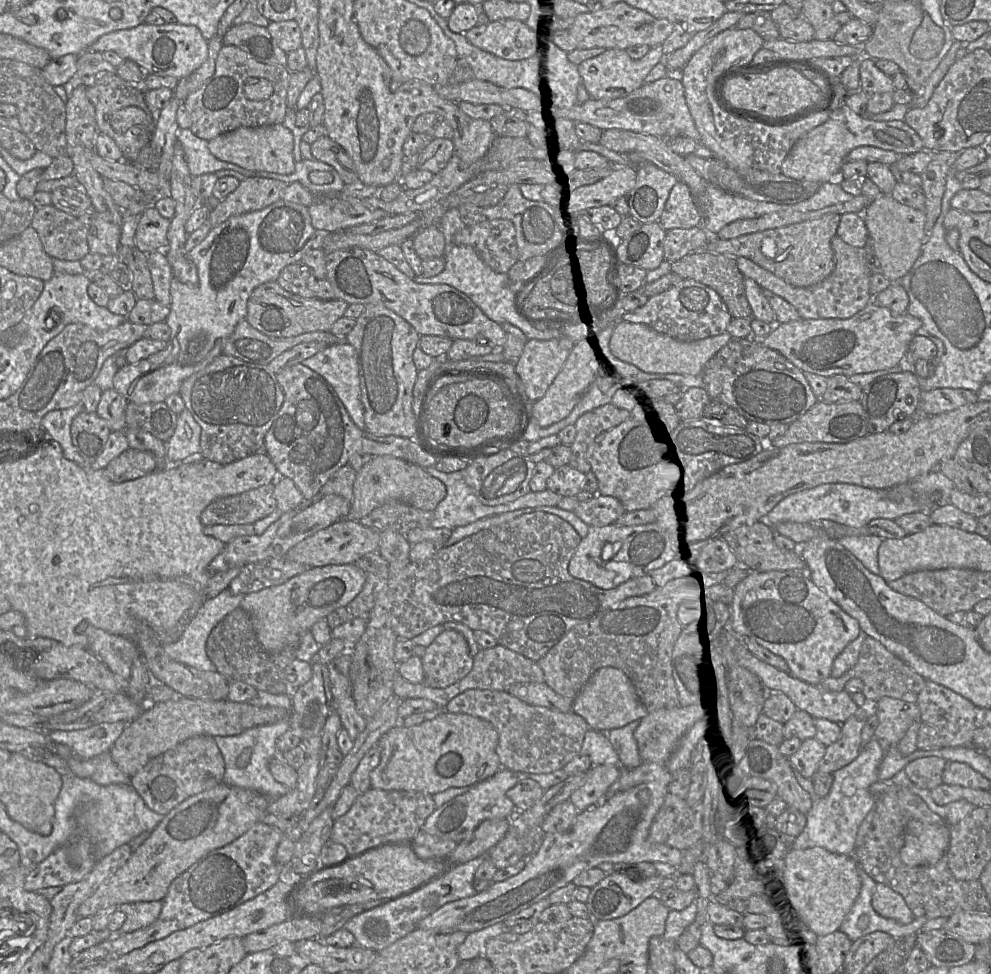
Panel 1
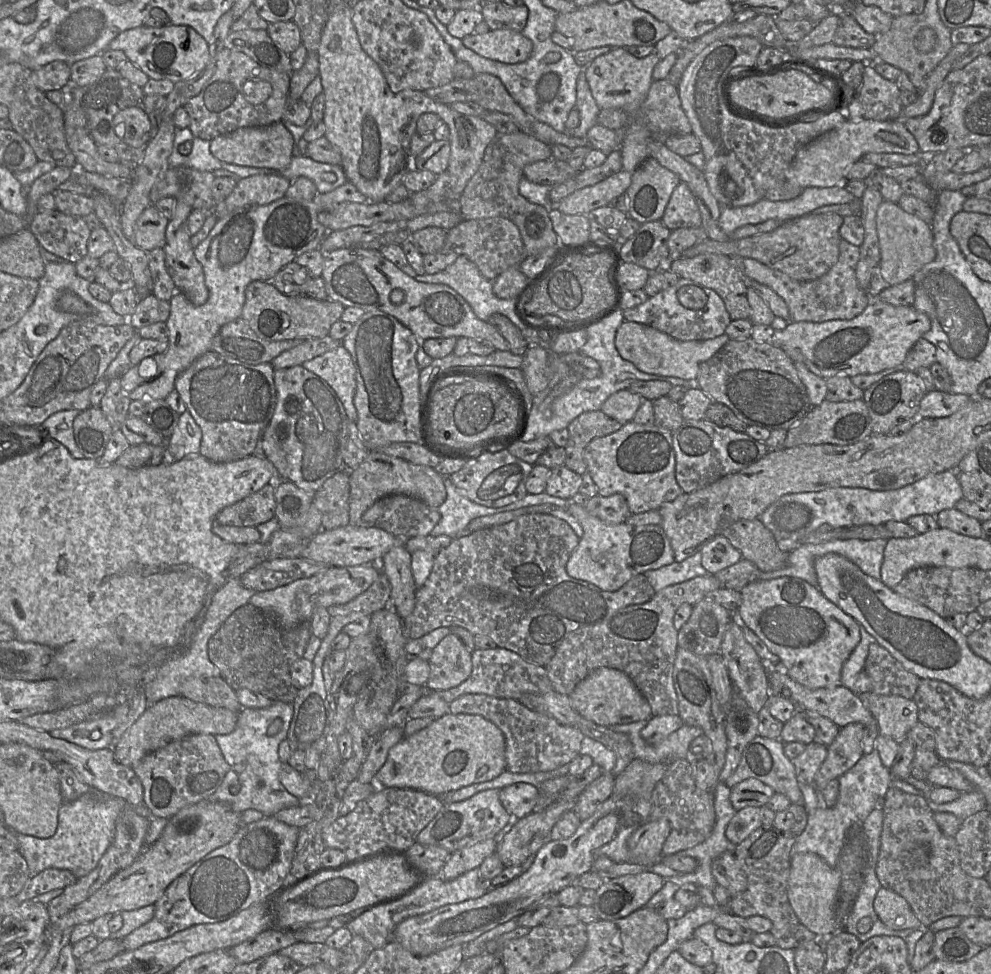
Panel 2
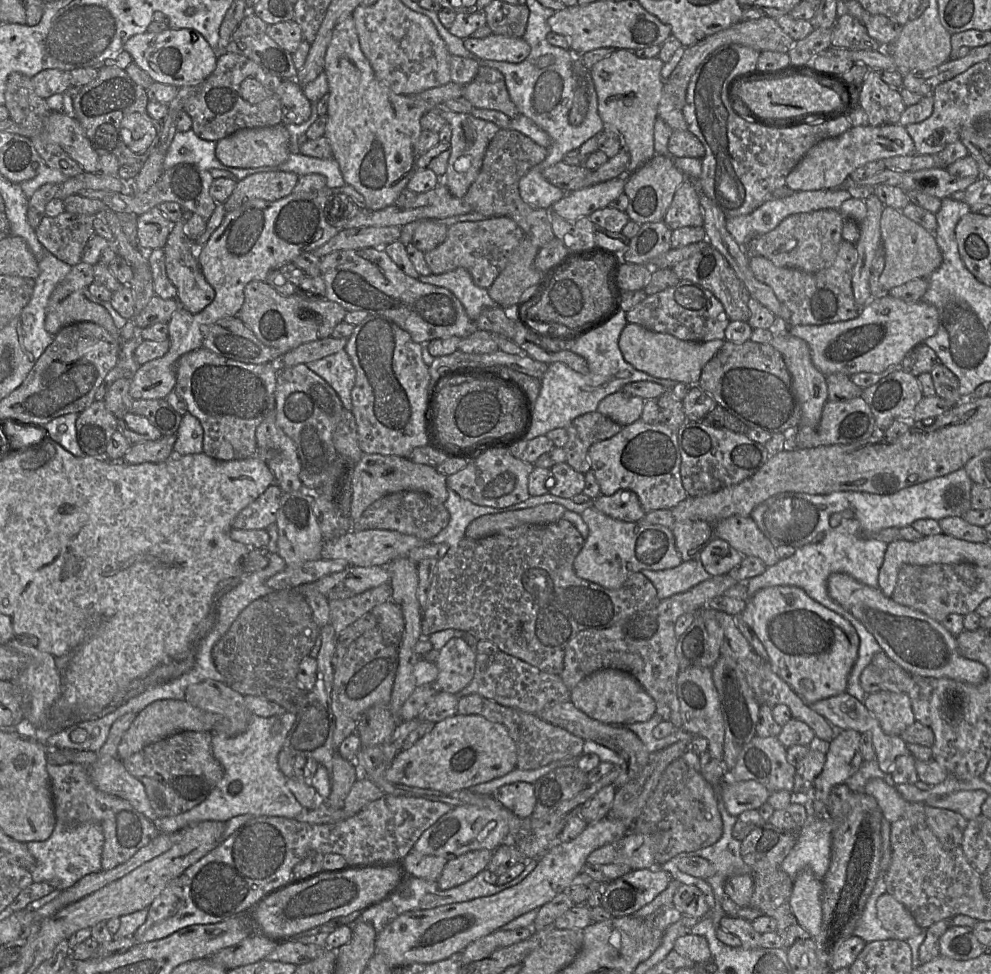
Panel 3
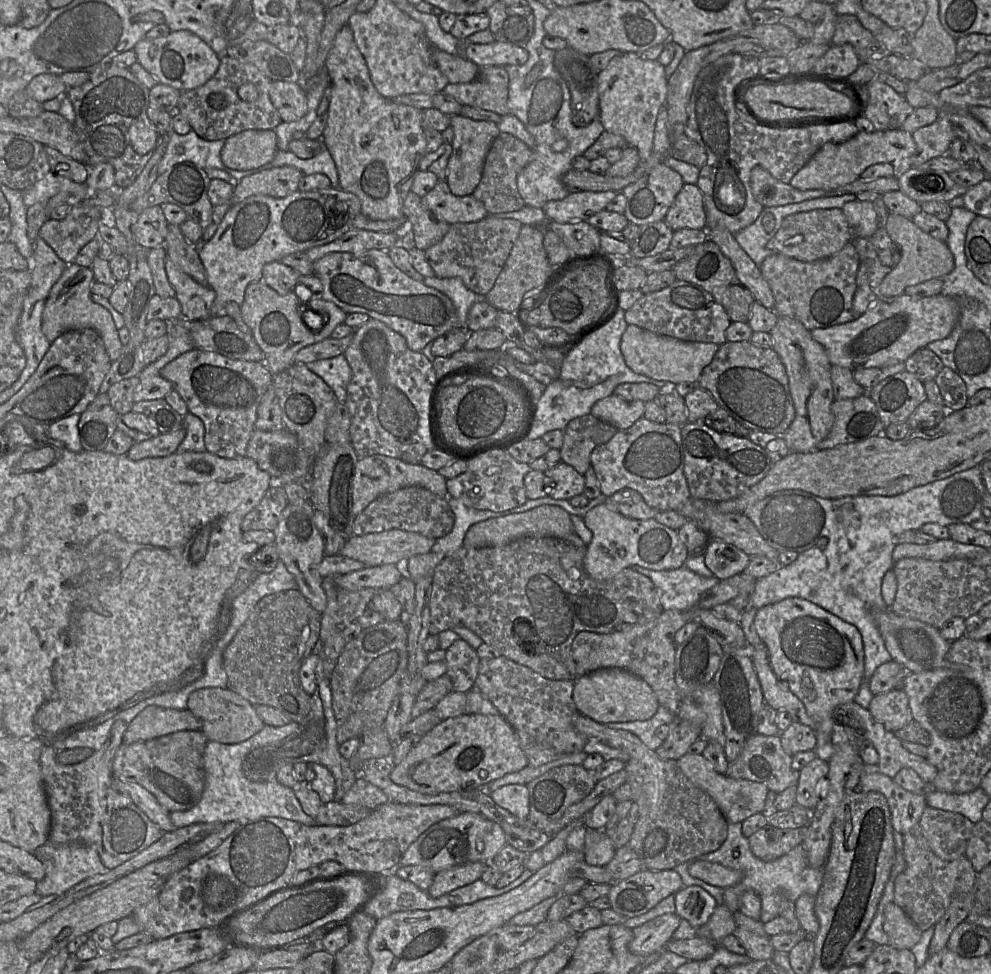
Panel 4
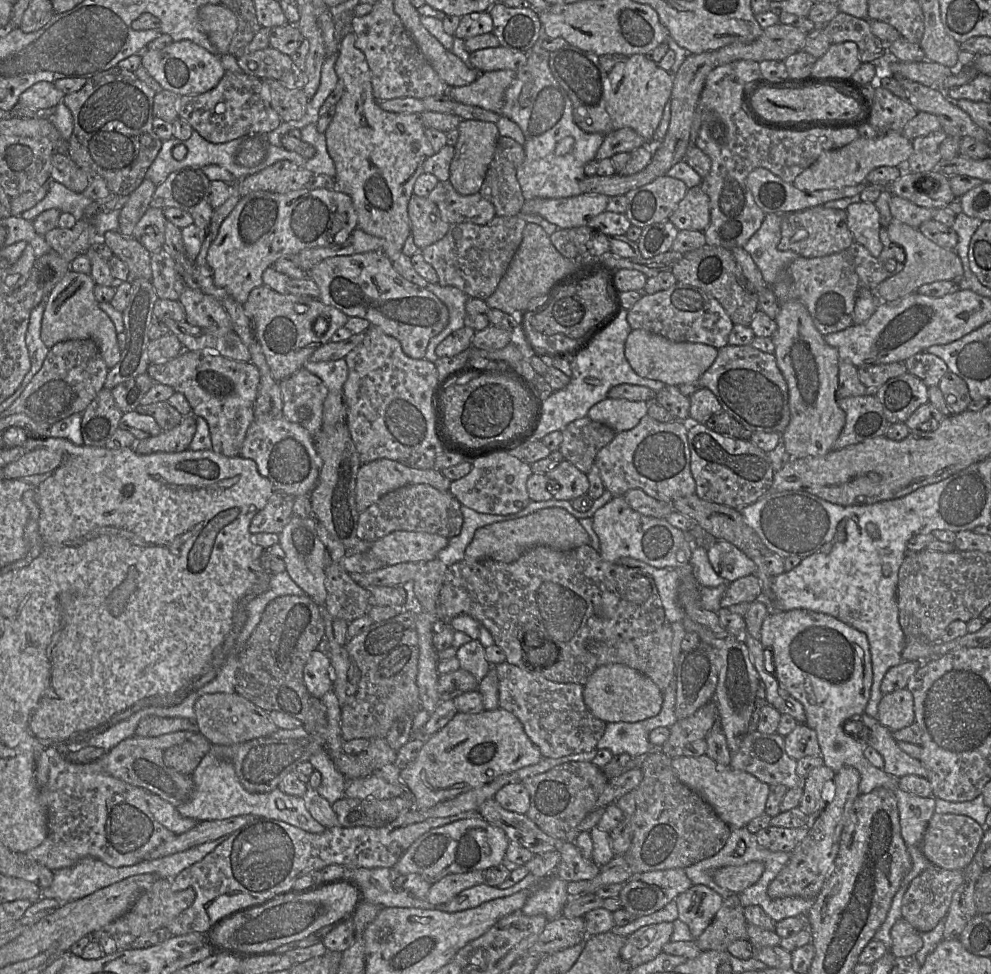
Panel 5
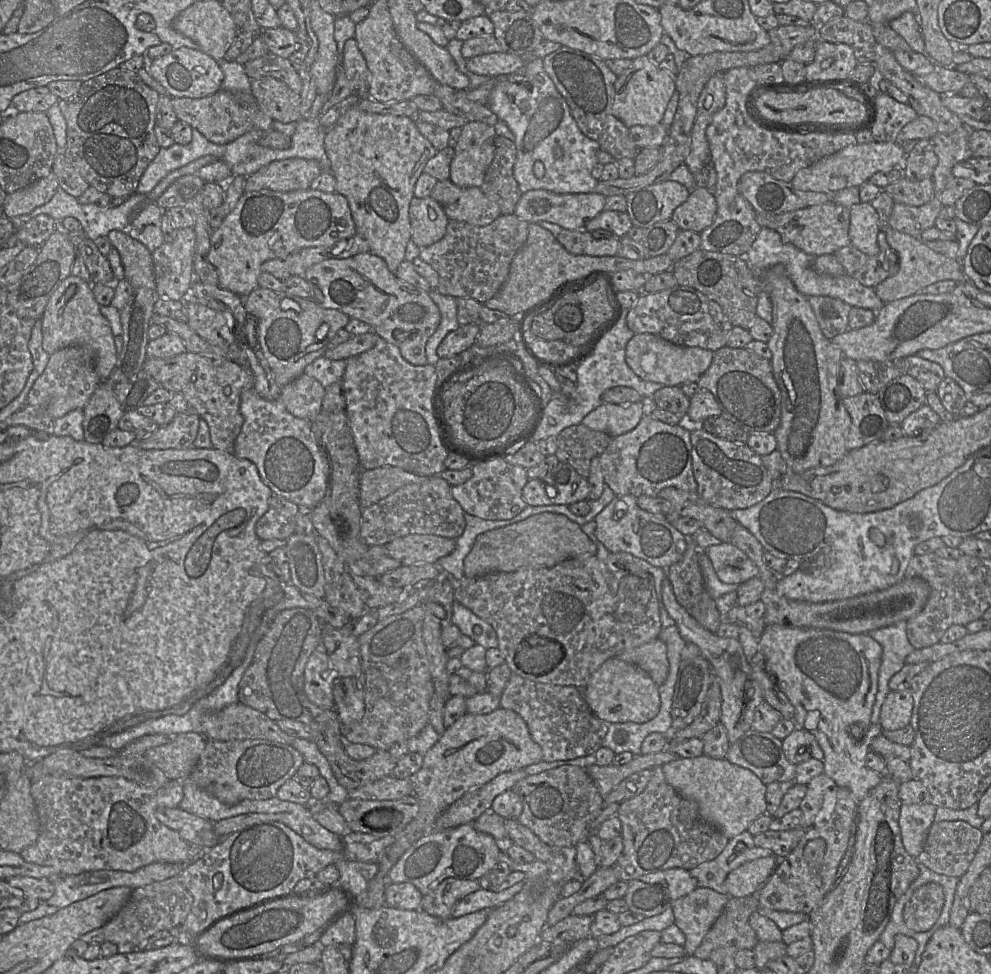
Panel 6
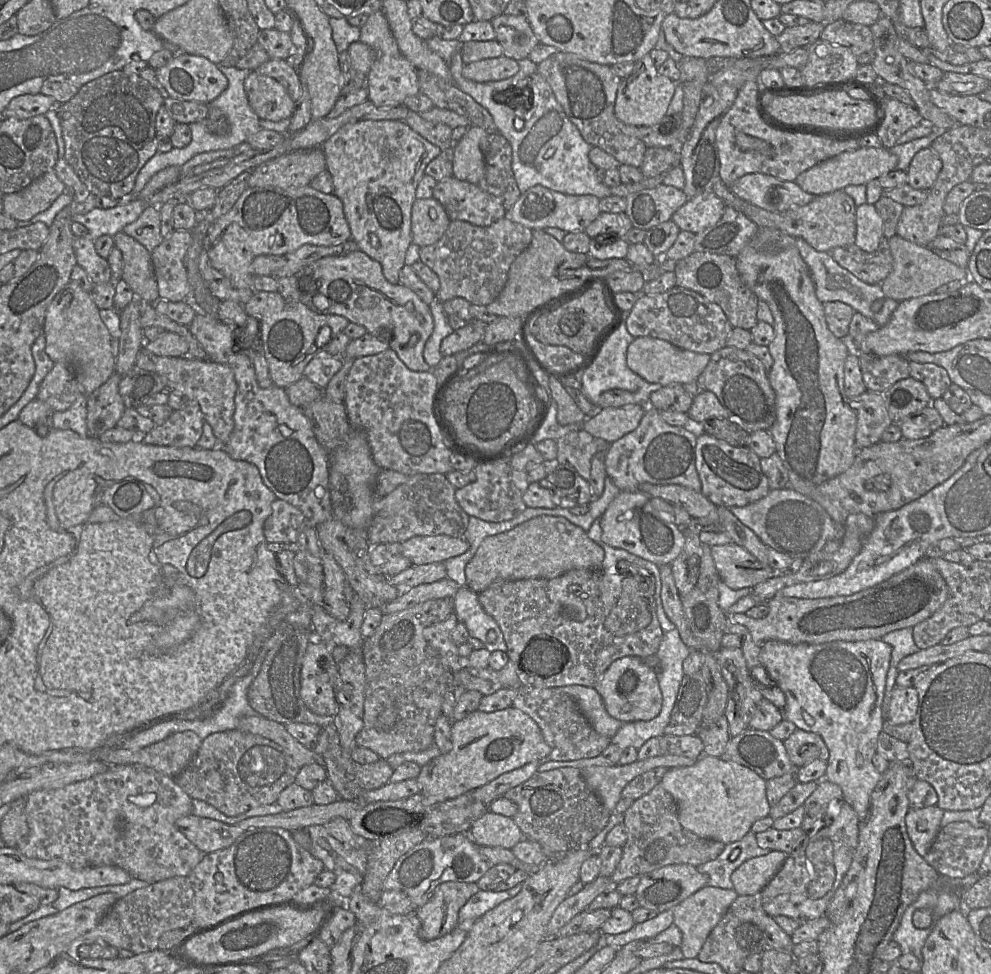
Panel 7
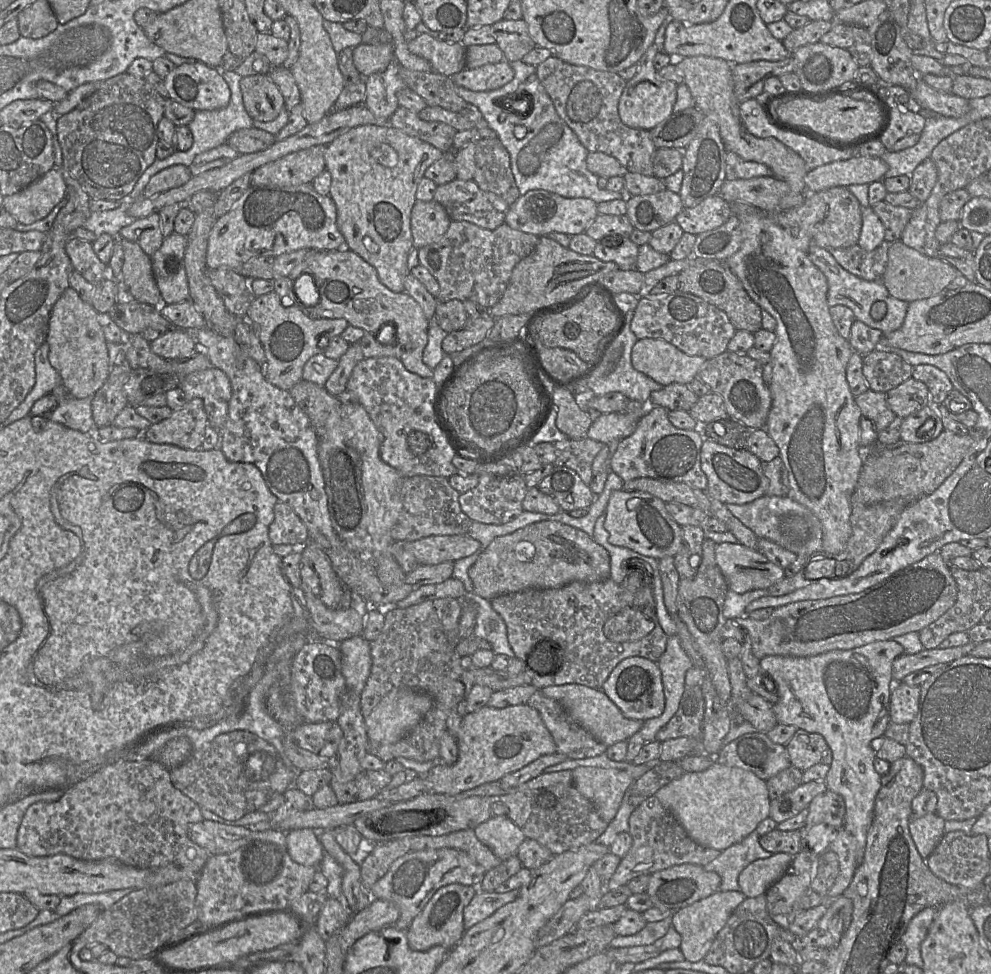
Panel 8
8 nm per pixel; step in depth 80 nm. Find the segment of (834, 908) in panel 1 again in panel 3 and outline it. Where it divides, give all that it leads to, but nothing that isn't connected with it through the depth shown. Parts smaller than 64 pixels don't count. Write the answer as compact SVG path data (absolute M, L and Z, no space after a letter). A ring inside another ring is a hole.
M810 869L801 871L793 880L791 909L811 938L818 936L822 929L822 892L822 880L817 879Z

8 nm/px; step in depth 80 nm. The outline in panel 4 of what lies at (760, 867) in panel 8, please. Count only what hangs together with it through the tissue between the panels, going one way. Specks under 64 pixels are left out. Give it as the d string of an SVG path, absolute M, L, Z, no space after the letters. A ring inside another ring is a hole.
M694 860L690 864L688 871L692 877L722 889L738 884L743 878L741 871L705 860Z

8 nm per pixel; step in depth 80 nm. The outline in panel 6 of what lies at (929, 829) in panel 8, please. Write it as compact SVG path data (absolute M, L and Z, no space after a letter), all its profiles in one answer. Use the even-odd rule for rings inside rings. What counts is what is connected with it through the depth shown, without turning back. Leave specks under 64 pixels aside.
M930 803L902 804L899 826L906 851L917 858L923 850L927 833L934 822L937 807Z

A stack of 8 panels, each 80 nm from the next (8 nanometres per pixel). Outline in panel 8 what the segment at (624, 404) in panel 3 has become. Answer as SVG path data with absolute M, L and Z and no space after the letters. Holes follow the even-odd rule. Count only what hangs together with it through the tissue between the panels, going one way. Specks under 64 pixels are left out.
M633 412L602 413L594 420L587 432L590 439L609 444L612 440L622 440L636 429L639 419Z

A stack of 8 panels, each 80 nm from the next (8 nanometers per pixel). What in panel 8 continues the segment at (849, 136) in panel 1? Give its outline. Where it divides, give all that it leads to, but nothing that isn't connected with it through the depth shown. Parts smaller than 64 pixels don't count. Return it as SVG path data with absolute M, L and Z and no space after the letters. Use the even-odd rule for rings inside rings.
M856 154L846 160L818 166L808 171L804 180L807 192L814 193L837 186L883 181L887 170L888 165L881 157Z

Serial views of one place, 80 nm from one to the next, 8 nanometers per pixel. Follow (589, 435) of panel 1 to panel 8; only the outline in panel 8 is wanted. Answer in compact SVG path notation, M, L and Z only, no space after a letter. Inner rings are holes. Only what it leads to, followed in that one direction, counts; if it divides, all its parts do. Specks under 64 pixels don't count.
M584 437L568 438L554 443L556 450L555 466L565 466L574 470L587 485L592 480L592 463L604 443Z

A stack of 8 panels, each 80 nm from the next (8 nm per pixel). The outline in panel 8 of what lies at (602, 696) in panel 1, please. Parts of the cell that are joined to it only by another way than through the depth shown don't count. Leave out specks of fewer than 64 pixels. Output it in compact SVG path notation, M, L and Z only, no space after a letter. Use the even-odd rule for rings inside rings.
M633 656L619 662L601 689L626 718L646 721L660 716L665 709L661 671L656 662Z

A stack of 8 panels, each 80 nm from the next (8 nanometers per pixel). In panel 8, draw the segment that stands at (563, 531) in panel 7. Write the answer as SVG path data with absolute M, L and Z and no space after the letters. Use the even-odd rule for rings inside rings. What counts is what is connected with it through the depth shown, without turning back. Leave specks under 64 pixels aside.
M543 520L495 538L469 568L473 592L492 600L528 588L556 588L574 581L597 582L610 578L607 550L586 532L570 525Z

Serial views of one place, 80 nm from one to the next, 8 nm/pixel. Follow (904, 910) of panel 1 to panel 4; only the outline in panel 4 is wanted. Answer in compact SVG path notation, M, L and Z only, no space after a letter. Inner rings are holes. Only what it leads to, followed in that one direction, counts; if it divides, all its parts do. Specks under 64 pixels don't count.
M894 901L885 906L883 929L889 944L899 950L911 950L923 933Z

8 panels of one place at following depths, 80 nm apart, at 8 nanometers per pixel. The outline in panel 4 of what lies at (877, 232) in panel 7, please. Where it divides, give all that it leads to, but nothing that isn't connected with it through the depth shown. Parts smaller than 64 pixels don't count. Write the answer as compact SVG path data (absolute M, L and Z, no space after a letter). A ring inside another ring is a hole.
M854 200L842 207L854 237L869 239L879 227L879 216L873 202Z

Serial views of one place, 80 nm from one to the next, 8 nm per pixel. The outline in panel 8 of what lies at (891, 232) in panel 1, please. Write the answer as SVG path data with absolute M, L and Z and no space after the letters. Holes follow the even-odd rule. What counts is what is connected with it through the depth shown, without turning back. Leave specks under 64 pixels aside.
M901 240L889 243L888 262L881 278L889 294L894 298L912 302L933 297L943 291L960 272L939 257L929 257L908 247Z

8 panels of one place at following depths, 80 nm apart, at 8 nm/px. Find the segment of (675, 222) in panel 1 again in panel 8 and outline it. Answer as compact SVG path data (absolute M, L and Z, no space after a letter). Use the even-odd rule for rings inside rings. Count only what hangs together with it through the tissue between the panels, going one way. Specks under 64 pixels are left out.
M718 194L695 207L684 208L675 218L684 232L699 235L723 225L732 215L731 205Z

